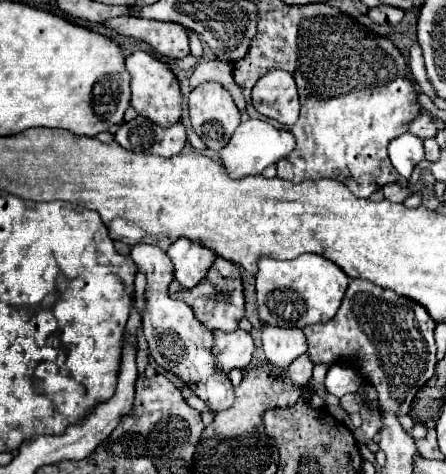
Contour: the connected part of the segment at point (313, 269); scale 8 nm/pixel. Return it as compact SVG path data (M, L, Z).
M308 253L292 261L276 261L270 257L260 259L256 273L258 317L264 325L294 329L304 329L306 325L314 323L326 323L336 315L348 283L348 275L338 265L320 255Z

